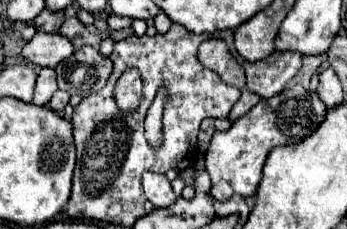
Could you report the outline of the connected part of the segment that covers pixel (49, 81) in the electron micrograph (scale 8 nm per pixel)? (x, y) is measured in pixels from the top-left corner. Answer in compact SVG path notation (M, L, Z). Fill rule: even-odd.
M42 68L38 74L38 82L36 82L36 92L34 92L34 104L36 106L46 106L48 100L52 98L52 94L56 92L56 72L52 68Z

